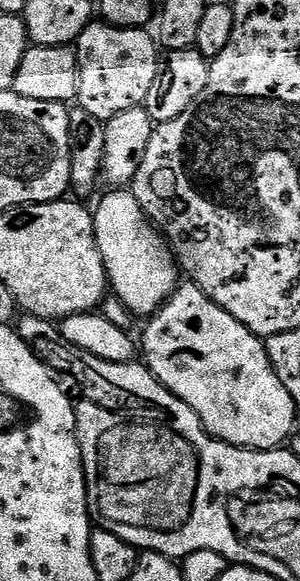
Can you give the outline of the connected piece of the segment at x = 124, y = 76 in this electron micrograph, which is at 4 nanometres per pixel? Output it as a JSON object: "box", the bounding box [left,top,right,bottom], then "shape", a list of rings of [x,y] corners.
{"box":[74,21,160,120],"shape":[[[93,21],[76,38],[74,50],[78,65],[78,106],[102,120],[118,117],[126,109],[147,104],[150,85],[160,68],[158,43],[151,30],[142,27],[116,27]]]}

